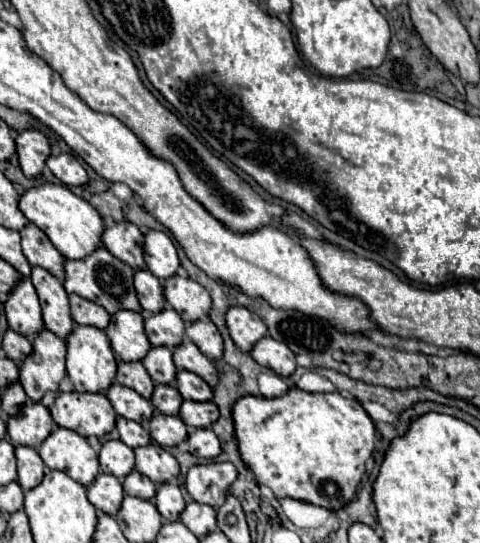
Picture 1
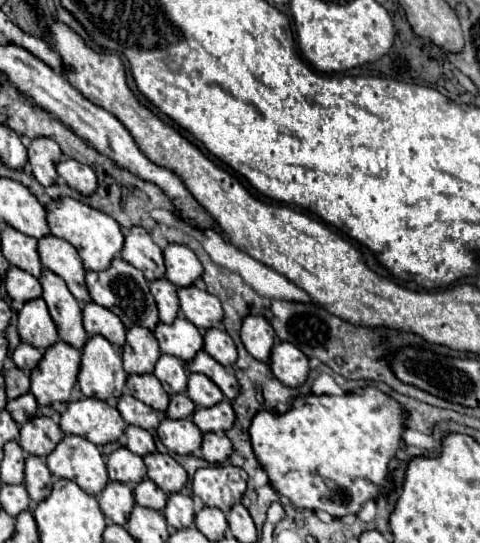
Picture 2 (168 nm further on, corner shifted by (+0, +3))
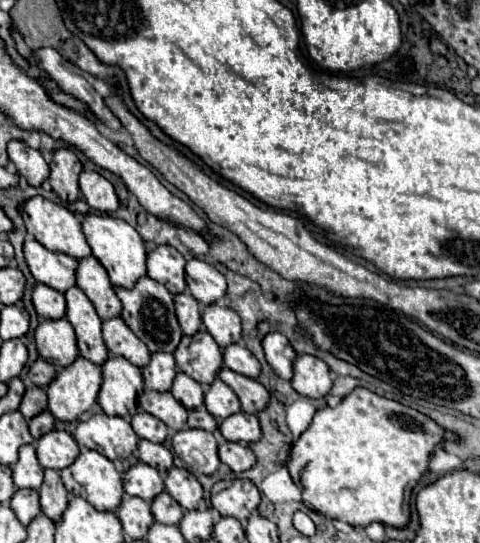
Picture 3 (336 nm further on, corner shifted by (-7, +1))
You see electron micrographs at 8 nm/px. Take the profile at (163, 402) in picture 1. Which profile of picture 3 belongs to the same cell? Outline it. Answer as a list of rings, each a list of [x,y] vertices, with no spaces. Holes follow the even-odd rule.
[[[198,407],[188,413],[188,427],[204,429],[204,431],[218,431],[218,419],[206,411],[206,407]]]

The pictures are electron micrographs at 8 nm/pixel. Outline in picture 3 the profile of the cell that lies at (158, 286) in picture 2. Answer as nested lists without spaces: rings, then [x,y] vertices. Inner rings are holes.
[[[186,291],[174,297],[176,303],[176,315],[178,315],[178,323],[184,331],[184,335],[194,335],[202,329],[202,311],[200,311],[200,303]]]

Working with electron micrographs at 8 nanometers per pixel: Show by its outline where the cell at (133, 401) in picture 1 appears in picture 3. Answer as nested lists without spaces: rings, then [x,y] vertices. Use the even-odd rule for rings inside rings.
[[[140,411],[132,417],[132,427],[136,431],[136,435],[140,439],[148,439],[154,443],[164,443],[164,439],[170,435],[170,431],[166,429],[166,425],[162,425],[162,421],[158,421],[154,415]]]

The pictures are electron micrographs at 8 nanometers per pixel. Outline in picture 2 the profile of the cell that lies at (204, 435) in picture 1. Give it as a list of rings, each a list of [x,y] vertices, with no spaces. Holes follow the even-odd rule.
[[[203,433],[203,443],[201,443],[201,455],[209,463],[221,463],[231,455],[233,447],[231,441],[227,439],[225,433]]]

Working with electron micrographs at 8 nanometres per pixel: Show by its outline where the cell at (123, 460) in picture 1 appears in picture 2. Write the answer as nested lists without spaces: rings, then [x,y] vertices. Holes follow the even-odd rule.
[[[119,447],[107,457],[107,471],[109,479],[121,481],[121,483],[139,483],[145,479],[147,467],[143,459],[135,453],[131,453],[127,447]]]

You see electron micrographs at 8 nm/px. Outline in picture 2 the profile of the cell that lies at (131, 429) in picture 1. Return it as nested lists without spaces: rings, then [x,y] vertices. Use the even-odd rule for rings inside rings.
[[[127,425],[125,435],[127,435],[127,449],[133,451],[135,455],[147,455],[147,453],[155,453],[157,451],[153,435],[149,431],[143,431],[141,427]]]

